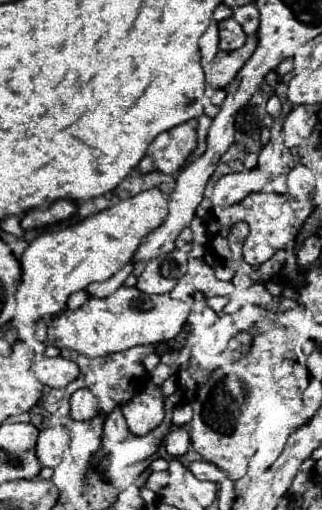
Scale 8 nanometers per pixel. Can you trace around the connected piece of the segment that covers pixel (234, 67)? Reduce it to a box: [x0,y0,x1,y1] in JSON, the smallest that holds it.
[206,37,256,87]

